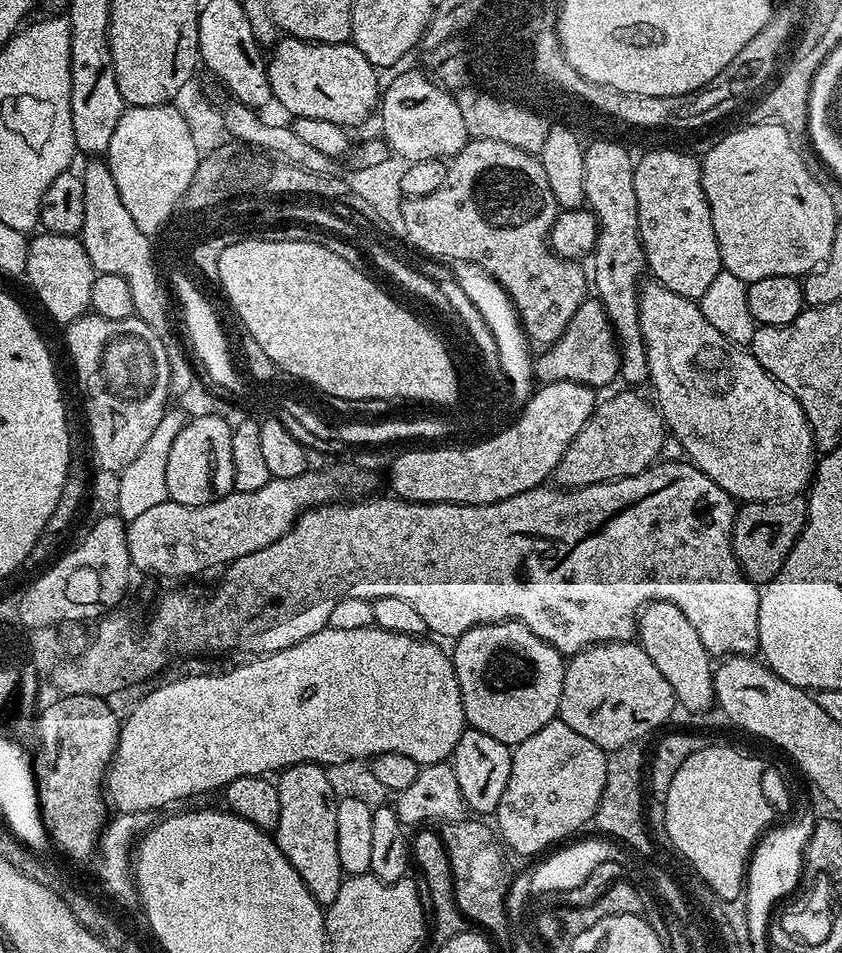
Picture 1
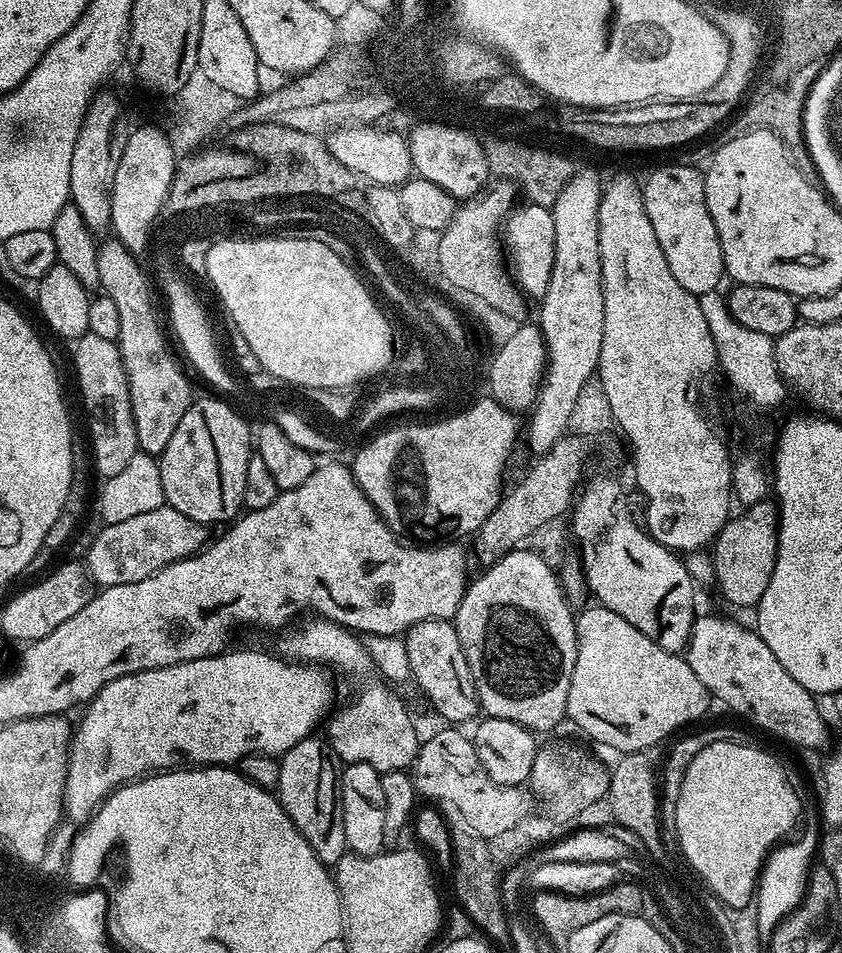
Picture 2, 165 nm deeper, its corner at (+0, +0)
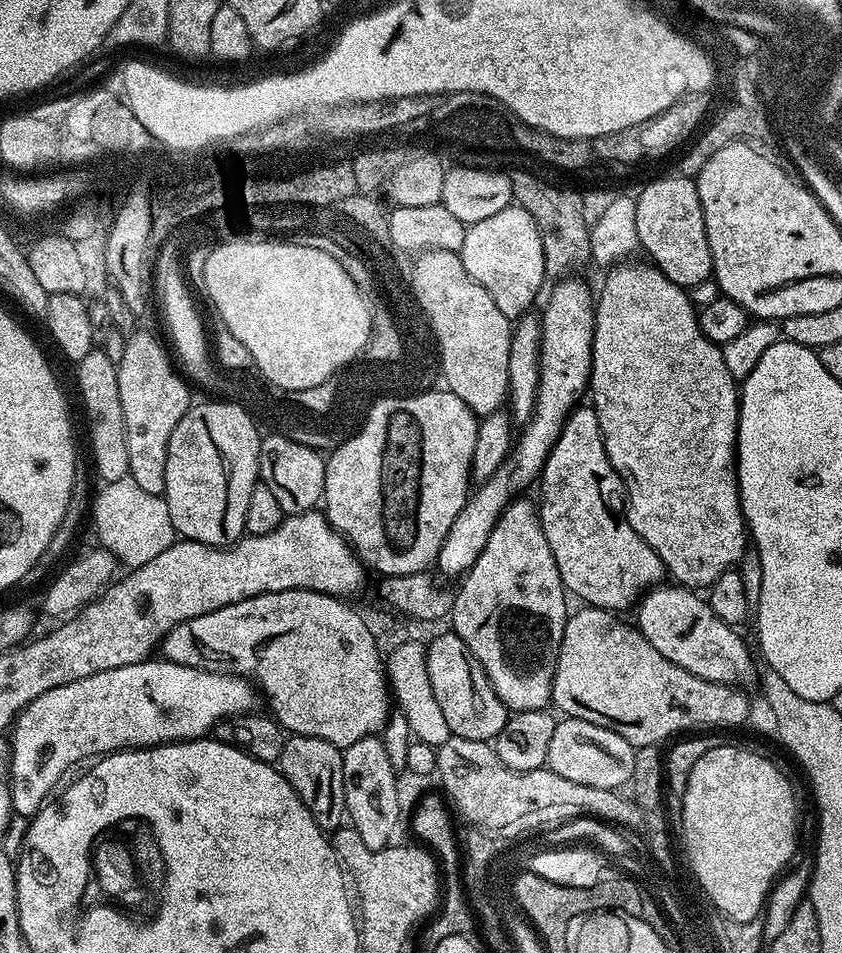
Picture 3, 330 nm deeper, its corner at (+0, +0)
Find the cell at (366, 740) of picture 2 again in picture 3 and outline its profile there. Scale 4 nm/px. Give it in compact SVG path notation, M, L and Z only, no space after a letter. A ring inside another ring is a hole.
M291 588L281 592L263 592L257 596L246 598L242 602L234 602L230 606L222 606L210 614L202 614L198 618L190 618L174 630L170 630L162 641L163 659L190 666L191 668L205 668L207 672L224 672L228 676L242 676L253 678L257 689L268 699L271 715L276 717L276 721L284 727L285 733L294 736L309 736L310 738L322 738L330 742L338 749L346 749L354 746L354 742L362 742L362 738L375 736L383 733L384 723L387 722L390 715L390 683L386 675L386 660L382 655L381 648L377 646L375 638L366 630L366 625L362 622L360 612L352 609L351 603L345 602L341 597L328 596L324 592L315 592L309 588Z

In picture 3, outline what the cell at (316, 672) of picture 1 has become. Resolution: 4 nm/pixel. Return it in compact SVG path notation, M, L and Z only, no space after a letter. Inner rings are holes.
M149 658L137 664L131 664L130 666L118 666L114 670L102 670L98 674L90 674L90 678L78 678L66 686L54 686L54 690L46 690L46 694L38 694L38 698L34 698L34 702L26 705L11 725L10 733L12 732L12 736L10 735L8 774L12 786L12 811L15 815L27 816L29 818L38 815L40 809L44 807L46 801L51 797L48 795L51 794L52 787L71 770L72 764L86 759L87 756L96 758L101 754L107 754L109 752L123 752L134 748L153 748L159 744L176 744L180 740L199 740L207 737L211 728L219 720L224 720L228 716L237 716L243 712L253 711L257 707L256 696L258 700L257 691L245 677L228 676L224 672L207 672L205 668L182 666L181 664L175 664L163 658Z

